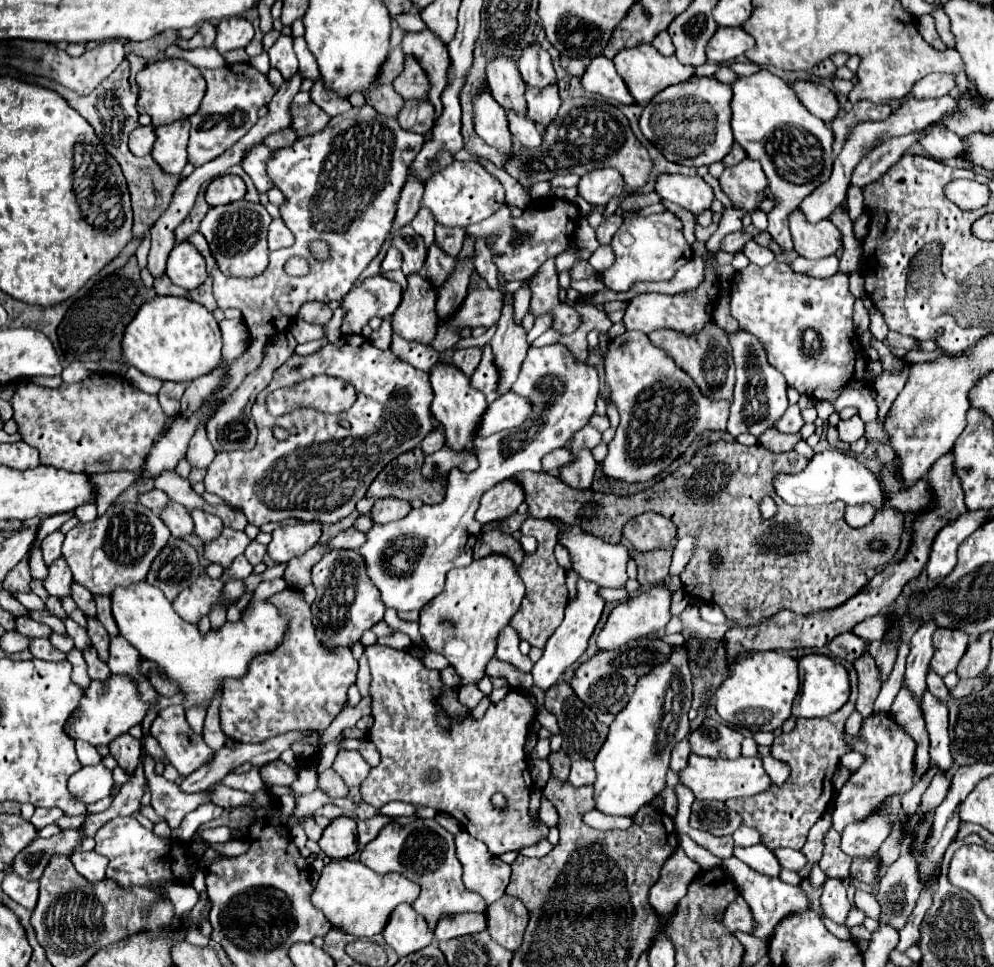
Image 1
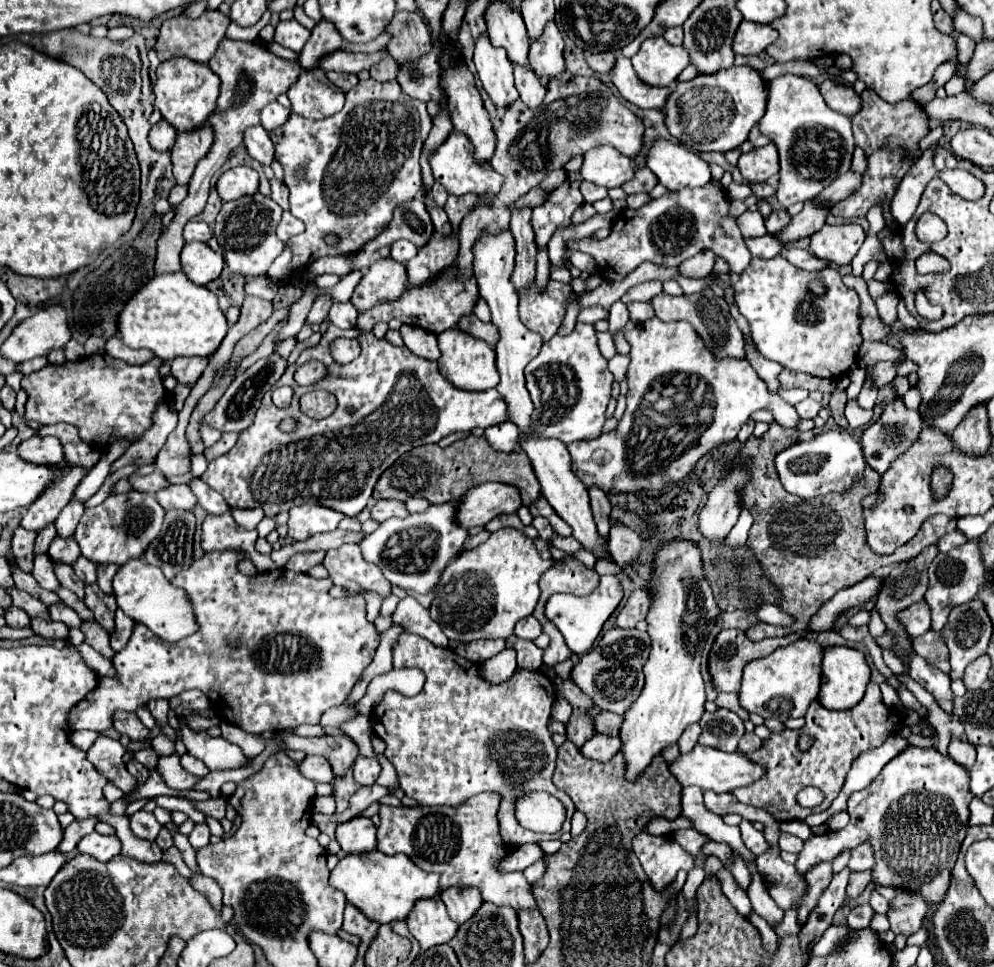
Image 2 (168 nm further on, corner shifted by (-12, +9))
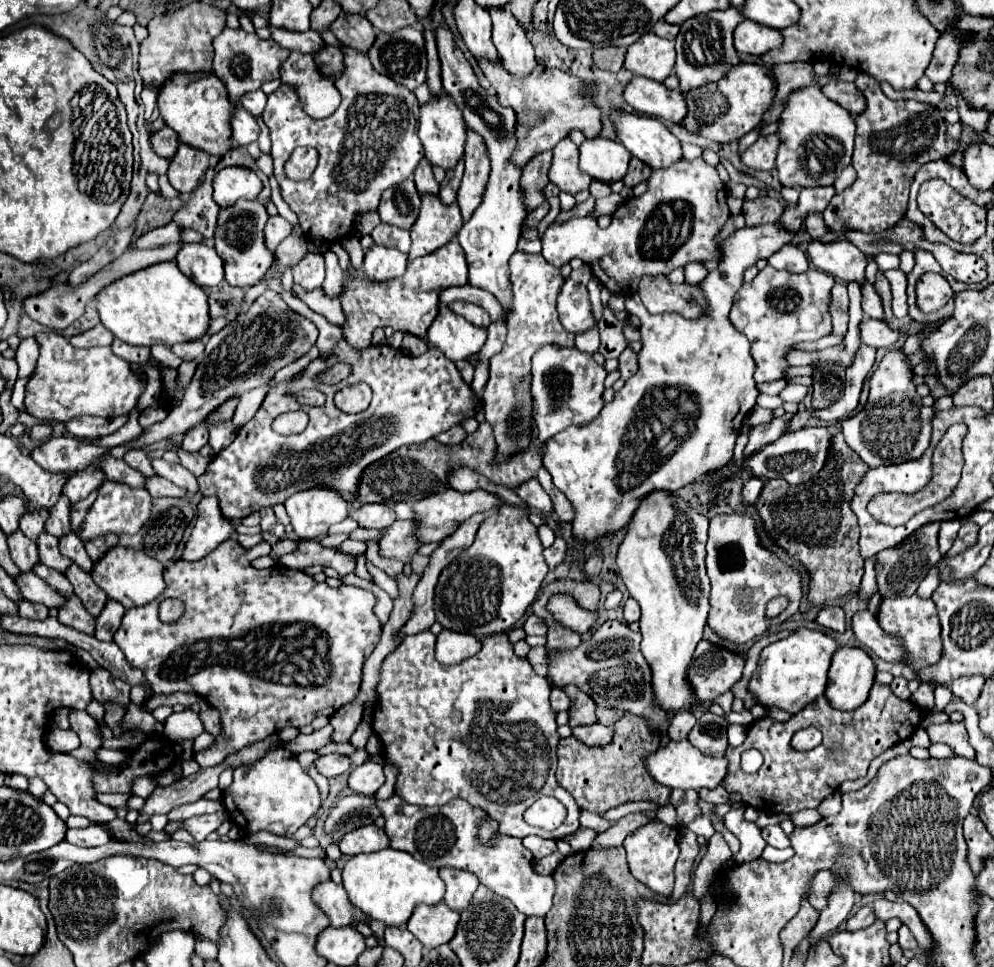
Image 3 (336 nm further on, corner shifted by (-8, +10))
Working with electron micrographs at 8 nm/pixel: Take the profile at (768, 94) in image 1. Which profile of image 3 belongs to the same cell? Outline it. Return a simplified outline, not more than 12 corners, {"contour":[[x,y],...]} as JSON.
{"contour":[[819,86],[793,90],[775,136],[779,182],[829,186],[855,120]]}

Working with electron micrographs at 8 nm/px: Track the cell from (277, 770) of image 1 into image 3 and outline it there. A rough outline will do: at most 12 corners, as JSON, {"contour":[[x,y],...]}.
{"contour":[[327,754],[315,760],[315,768],[325,778],[349,770],[349,758]]}

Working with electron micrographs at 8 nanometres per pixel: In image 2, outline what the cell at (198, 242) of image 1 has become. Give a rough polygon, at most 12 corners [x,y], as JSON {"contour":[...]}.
{"contour":[[189,221],[185,241],[209,241],[213,231],[205,221]]}

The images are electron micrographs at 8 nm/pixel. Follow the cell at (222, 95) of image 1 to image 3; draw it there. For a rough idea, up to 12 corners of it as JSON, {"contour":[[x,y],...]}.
{"contour":[[225,28],[213,72],[233,112],[245,92],[279,78],[289,52],[275,40]]}

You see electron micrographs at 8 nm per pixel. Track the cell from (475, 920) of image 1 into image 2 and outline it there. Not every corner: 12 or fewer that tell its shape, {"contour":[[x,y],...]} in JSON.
{"contour":[[475,887],[441,893],[449,917],[465,923],[483,903]]}

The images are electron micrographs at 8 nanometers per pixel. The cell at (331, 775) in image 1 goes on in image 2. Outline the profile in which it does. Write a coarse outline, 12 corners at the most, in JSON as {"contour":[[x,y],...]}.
{"contour":[[273,733],[285,749],[329,759],[343,775],[357,759],[357,745],[345,735],[297,737]]}

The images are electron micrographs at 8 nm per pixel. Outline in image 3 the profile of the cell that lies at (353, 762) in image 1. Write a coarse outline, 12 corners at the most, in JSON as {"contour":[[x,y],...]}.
{"contour":[[363,762],[349,774],[349,788],[375,794],[385,782],[383,768]]}

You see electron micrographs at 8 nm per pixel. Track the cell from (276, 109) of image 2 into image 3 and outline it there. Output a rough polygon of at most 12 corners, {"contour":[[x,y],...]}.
{"contour":[[263,90],[247,92],[243,108],[261,116],[267,106]]}

